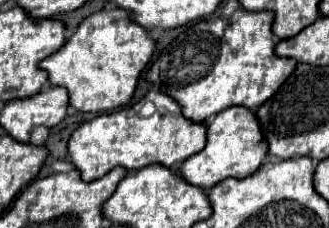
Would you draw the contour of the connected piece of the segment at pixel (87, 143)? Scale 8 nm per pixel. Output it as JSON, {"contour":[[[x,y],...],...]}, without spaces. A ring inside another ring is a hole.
{"contour":[[[149,91],[139,103],[125,107],[115,113],[99,115],[85,121],[69,139],[69,153],[75,169],[81,171],[85,181],[99,179],[107,175],[113,167],[121,165],[127,171],[147,167],[151,163],[161,163],[165,167],[179,167],[185,159],[199,153],[207,143],[207,125],[195,123],[183,115],[183,109],[175,99],[163,95],[161,91]],[[145,101],[155,103],[155,113],[151,117],[139,117],[139,109]]]}

